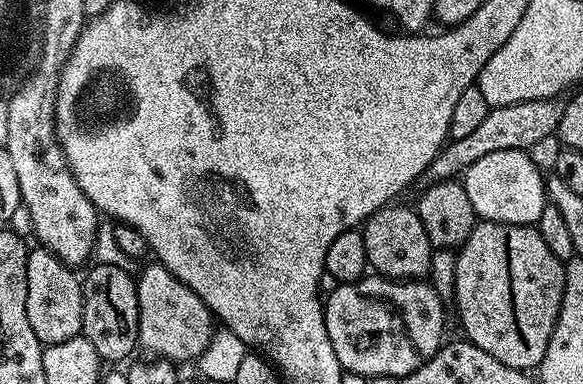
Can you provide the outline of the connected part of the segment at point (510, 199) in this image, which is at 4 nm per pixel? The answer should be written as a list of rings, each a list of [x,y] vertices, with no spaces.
[[[504,150],[490,152],[465,169],[463,185],[471,208],[483,222],[536,226],[543,208],[547,205],[545,196],[546,175],[541,174],[534,155],[527,150]]]

